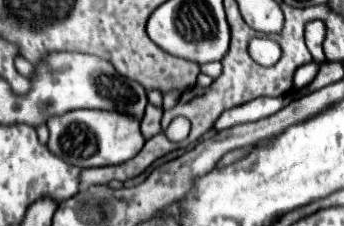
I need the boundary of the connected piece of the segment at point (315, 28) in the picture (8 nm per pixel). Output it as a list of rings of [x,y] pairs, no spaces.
[[[310,21],[306,25],[306,45],[308,45],[308,51],[312,53],[314,61],[316,63],[326,63],[326,55],[322,51],[322,41],[324,41],[324,33],[326,33],[326,27],[322,21]]]

